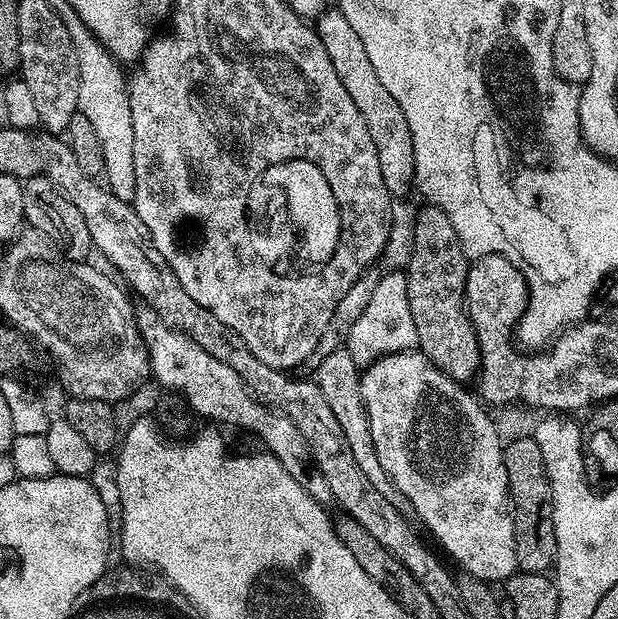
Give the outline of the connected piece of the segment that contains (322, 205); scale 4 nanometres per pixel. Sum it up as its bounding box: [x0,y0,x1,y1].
[259,161,345,277]

